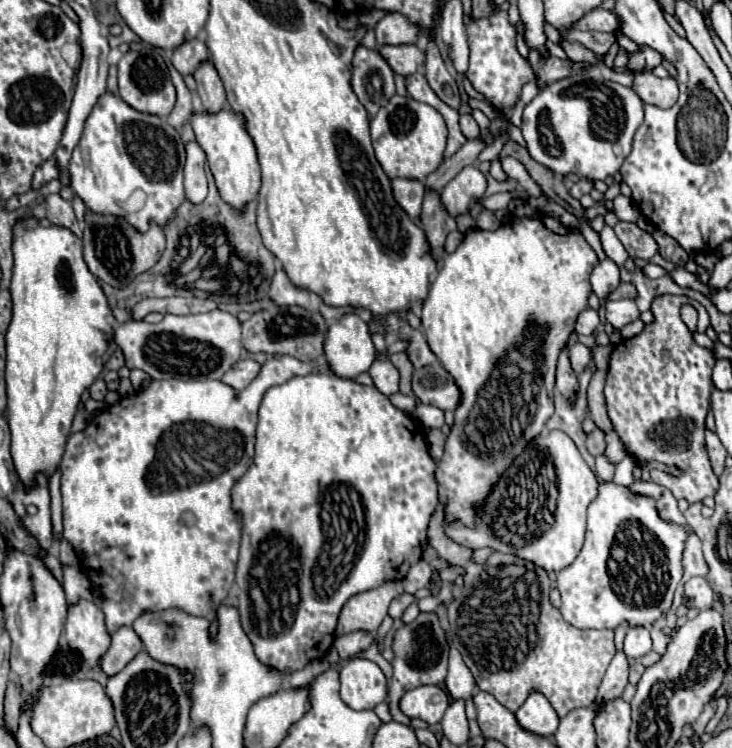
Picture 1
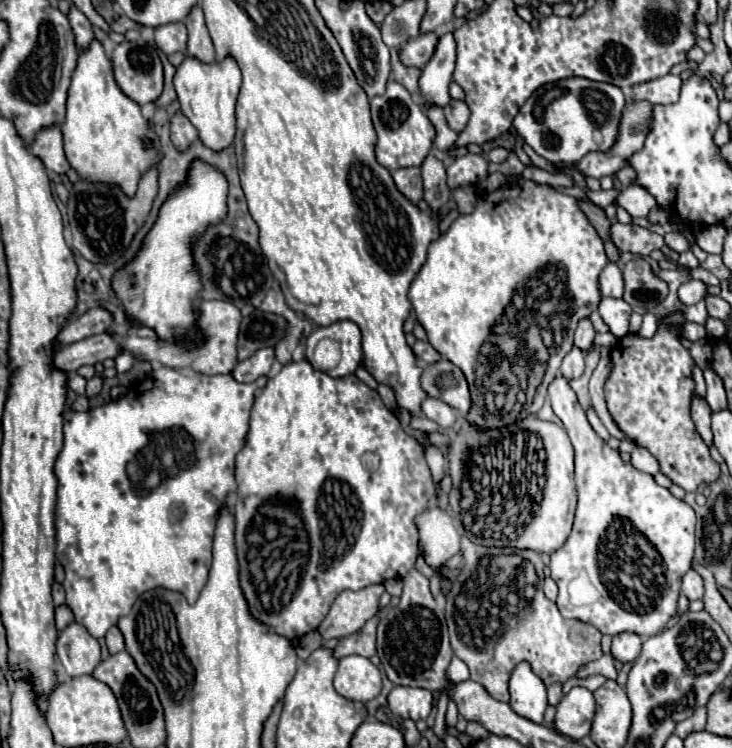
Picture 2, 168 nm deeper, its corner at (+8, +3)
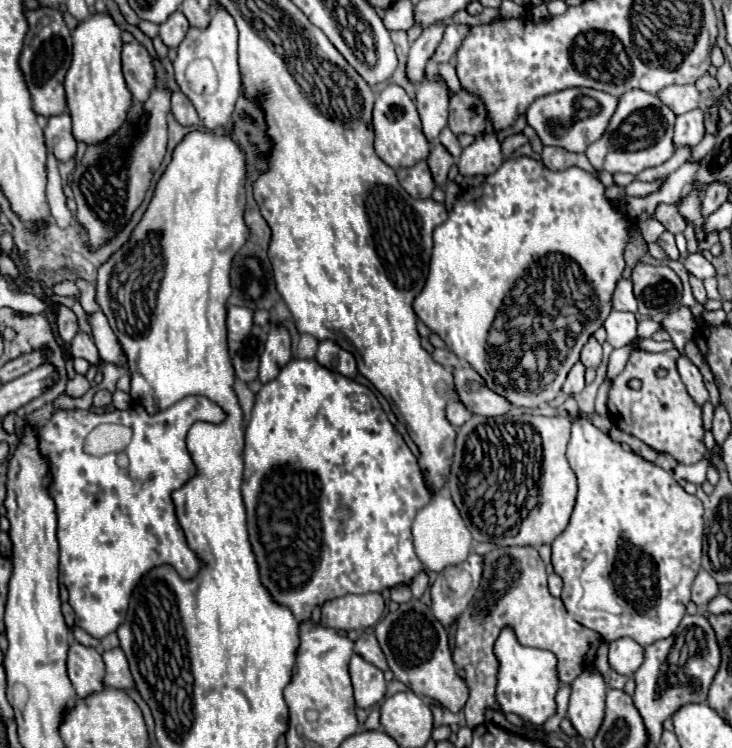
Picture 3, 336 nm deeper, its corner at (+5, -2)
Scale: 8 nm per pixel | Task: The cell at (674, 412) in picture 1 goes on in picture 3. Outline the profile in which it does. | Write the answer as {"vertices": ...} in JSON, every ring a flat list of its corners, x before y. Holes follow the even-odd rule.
{"vertices":[[632,350,624,372,612,380,612,388,608,392,608,412,610,420,620,430,642,440,656,452,674,456,678,464,696,464,706,456,702,412,688,396,686,386,682,384,680,374,676,372,676,356,680,356,678,350,656,352,656,354,644,350],[660,368,668,372,664,378,656,374,656,370],[634,378,642,382,638,390,628,386,628,382]]}

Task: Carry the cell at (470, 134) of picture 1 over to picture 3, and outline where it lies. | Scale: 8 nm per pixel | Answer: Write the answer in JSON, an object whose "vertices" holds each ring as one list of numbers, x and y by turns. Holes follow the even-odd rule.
{"vertices":[[460,90,460,94,450,94,448,128,454,134,482,134,486,130,486,108,480,98,466,90]]}

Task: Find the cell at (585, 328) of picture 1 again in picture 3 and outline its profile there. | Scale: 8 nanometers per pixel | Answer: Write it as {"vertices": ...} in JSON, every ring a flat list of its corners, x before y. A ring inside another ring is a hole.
{"vertices":[[590,336,588,344,584,344,580,360,582,360,584,366,592,366,592,368,596,368,600,364,600,360,602,360,602,346,600,346,600,342,594,336]]}

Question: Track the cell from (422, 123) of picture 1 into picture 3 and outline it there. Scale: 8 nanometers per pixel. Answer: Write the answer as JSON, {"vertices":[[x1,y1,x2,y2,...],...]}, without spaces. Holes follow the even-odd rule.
{"vertices":[[388,84,376,98,374,112,372,112,372,126,374,126,374,148,376,154,390,166,390,168,408,168,418,164,420,160,428,158,430,142,426,140,420,118,416,112,416,104,408,98,404,88,396,84]]}

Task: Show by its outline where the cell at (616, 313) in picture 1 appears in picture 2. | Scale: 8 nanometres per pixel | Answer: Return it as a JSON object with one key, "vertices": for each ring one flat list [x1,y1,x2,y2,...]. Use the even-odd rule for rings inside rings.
{"vertices":[[605,297,599,305,599,315,607,323,609,331,615,337,625,337,629,333,629,317,631,317,631,307,623,299,609,299]]}

